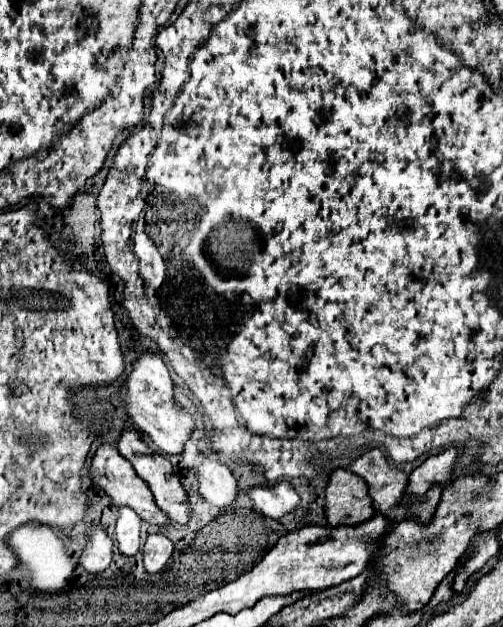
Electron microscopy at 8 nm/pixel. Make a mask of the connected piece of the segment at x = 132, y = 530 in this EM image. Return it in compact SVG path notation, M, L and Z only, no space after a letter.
M120 507L116 523L116 547L126 557L134 557L140 547L140 519L128 507Z

